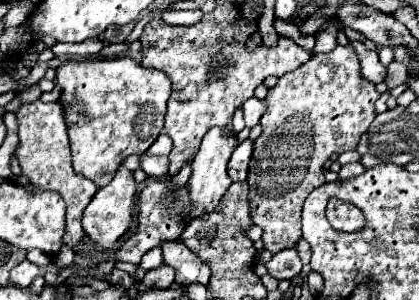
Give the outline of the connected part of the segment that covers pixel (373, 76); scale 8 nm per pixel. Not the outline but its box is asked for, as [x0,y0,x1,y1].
[350,40,386,84]

